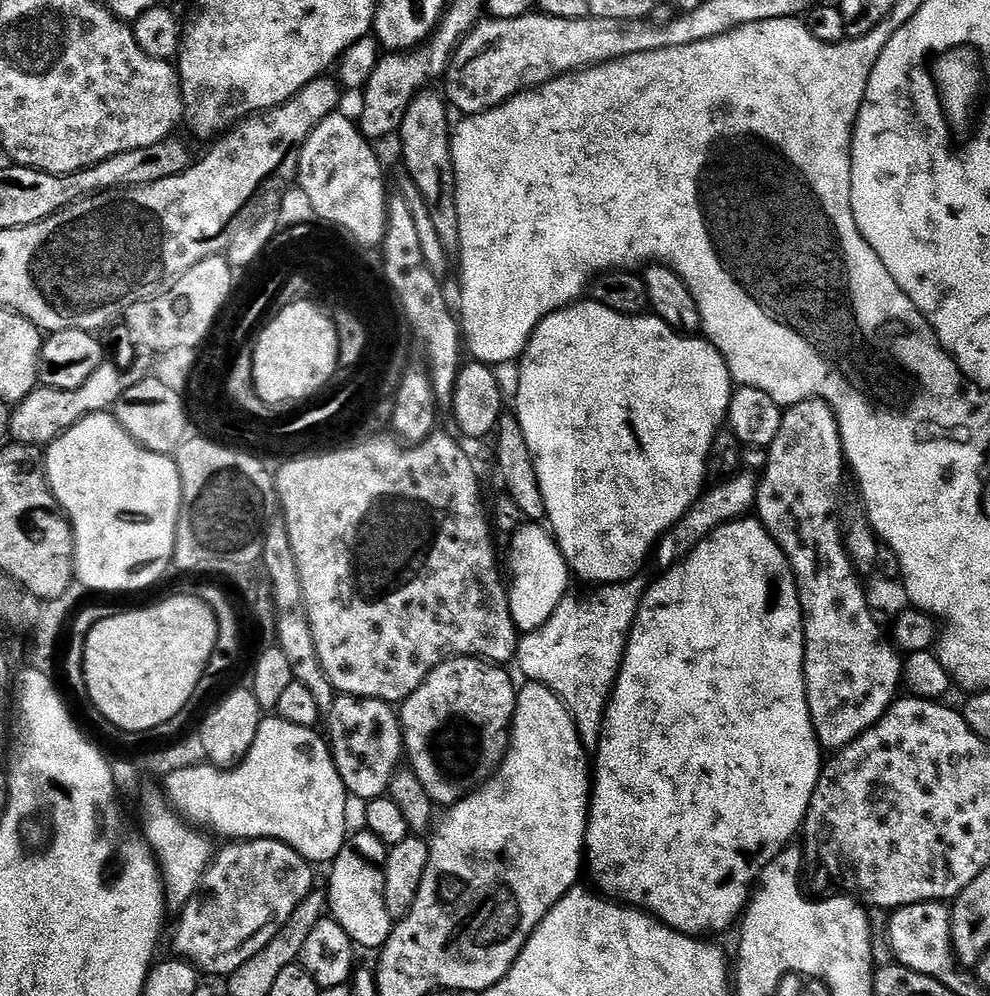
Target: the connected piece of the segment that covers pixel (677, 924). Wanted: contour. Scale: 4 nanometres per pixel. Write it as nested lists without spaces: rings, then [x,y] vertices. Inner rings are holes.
[[[741,518],[731,520],[728,524],[718,526],[706,537],[704,541],[692,551],[687,558],[667,569],[649,588],[641,595],[640,609],[636,612],[636,620],[632,623],[632,633],[628,636],[628,647],[624,649],[624,660],[620,663],[620,673],[616,679],[616,687],[612,689],[612,698],[608,701],[608,711],[604,713],[604,728],[601,730],[600,746],[594,752],[594,787],[590,792],[590,807],[588,809],[588,831],[586,833],[586,868],[592,871],[596,879],[595,887],[605,897],[611,898],[625,906],[639,908],[656,917],[665,926],[673,928],[683,935],[697,938],[708,938],[711,932],[724,932],[732,923],[743,917],[754,891],[754,885],[759,881],[760,873],[774,859],[778,853],[784,851],[793,843],[792,835],[801,831],[804,816],[808,813],[810,798],[816,789],[816,783],[820,777],[822,759],[822,745],[818,739],[818,733],[810,718],[808,709],[808,695],[804,685],[804,612],[800,609],[800,595],[796,589],[796,575],[792,573],[792,567],[788,565],[784,552],[776,545],[772,535],[764,528],[756,518]]]

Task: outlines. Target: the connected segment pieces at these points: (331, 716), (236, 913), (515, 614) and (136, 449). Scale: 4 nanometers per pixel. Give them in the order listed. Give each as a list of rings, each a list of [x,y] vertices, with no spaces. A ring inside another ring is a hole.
[[[340,694],[327,709],[326,724],[327,720],[326,736],[332,749],[332,761],[343,778],[344,787],[361,802],[383,797],[391,789],[405,755],[404,729],[400,726],[397,709],[386,700]]]
[[[237,840],[215,853],[200,891],[179,913],[179,955],[205,973],[229,964],[235,970],[258,954],[286,926],[290,914],[313,891],[313,865],[277,840]]]
[[[536,522],[525,523],[523,527],[511,533],[512,553],[508,560],[512,563],[512,584],[508,588],[510,614],[517,629],[527,634],[541,628],[554,614],[554,610],[569,595],[568,563],[562,550],[556,545],[556,538],[547,527]]]
[[[107,411],[95,412],[91,416],[83,417],[70,430],[66,430],[47,445],[46,455],[42,460],[44,471],[48,473],[48,485],[52,488],[56,500],[61,506],[69,524],[72,525],[74,539],[76,541],[76,574],[75,579],[84,588],[89,588],[92,592],[140,592],[143,588],[148,588],[151,584],[156,584],[168,572],[168,567],[173,567],[173,556],[176,546],[176,530],[179,526],[179,512],[183,504],[183,482],[180,480],[179,466],[172,456],[163,456],[157,452],[146,450],[126,430],[116,421],[115,415]]]

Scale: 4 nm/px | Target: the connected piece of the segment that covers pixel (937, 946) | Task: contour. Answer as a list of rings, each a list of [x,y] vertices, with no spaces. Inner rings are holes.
[[[928,900],[924,904],[911,904],[895,909],[888,924],[888,940],[899,965],[918,974],[948,978],[954,965],[952,950],[952,913],[944,902]]]

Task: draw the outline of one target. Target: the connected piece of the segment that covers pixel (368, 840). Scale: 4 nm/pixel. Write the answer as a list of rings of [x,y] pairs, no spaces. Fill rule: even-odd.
[[[369,830],[353,831],[330,865],[332,877],[328,880],[329,888],[326,888],[327,911],[331,919],[336,920],[338,926],[346,930],[346,934],[350,934],[352,943],[360,950],[383,948],[394,927],[390,910],[386,910],[384,893],[384,867],[388,850],[389,845],[381,841],[375,833]]]

